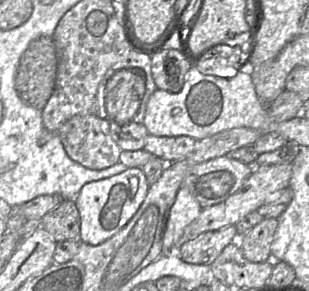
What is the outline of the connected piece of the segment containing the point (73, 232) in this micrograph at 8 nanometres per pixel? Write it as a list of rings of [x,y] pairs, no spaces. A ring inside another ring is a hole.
[[[63,199],[40,220],[43,228],[56,242],[79,240],[80,214],[72,199]]]

